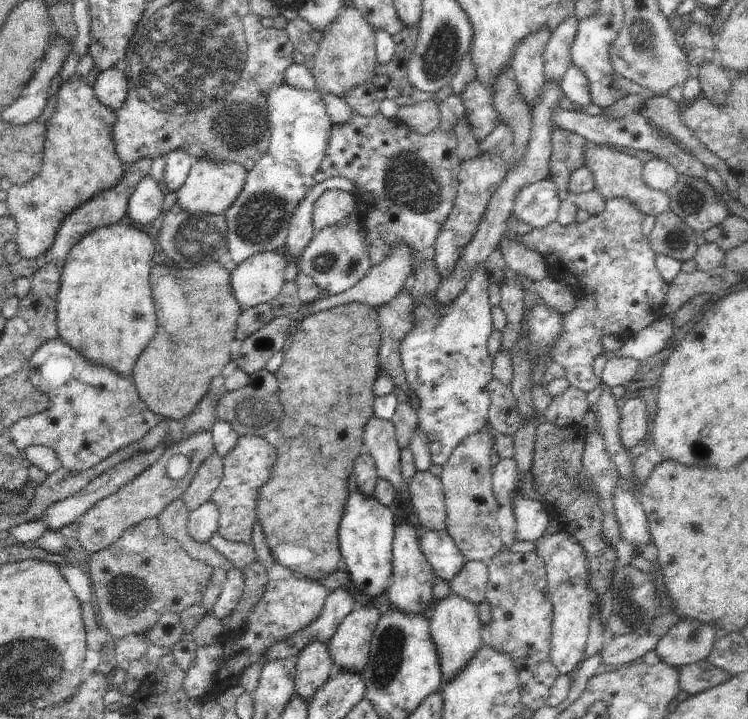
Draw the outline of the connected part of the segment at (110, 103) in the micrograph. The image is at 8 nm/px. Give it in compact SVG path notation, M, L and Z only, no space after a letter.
M119 66L112 67L98 75L93 91L100 104L116 112L127 99L127 76Z

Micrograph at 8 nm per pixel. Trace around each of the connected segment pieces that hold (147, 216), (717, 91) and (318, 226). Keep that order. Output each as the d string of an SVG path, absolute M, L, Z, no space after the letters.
M146 175L136 187L136 190L130 196L127 204L127 214L131 222L136 224L150 224L160 216L164 195L158 183L151 176Z
M712 62L695 66L695 75L701 85L702 96L708 98L712 104L722 107L731 94L732 78L721 66Z
M341 189L323 192L313 204L312 224L315 232L335 225L355 208L354 195Z

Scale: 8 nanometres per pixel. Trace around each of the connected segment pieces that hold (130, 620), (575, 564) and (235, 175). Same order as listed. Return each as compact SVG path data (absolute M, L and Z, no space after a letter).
M150 517L131 526L107 549L90 555L86 564L93 590L92 603L98 622L115 637L130 633L147 633L156 621L167 612L181 613L185 608L203 600L213 567L192 558L175 538L166 536L159 527L158 517Z
M558 532L542 535L535 540L534 552L541 556L547 572L547 591L553 604L553 621L551 626L550 660L559 670L560 675L568 675L583 659L589 635L592 596L587 585L587 556L583 546L569 533Z
M196 160L189 170L185 183L176 191L176 209L187 213L222 215L240 194L247 172L239 163L228 162L216 165L205 160Z

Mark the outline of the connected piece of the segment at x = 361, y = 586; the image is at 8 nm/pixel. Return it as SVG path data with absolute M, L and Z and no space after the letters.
M354 472L348 476L349 497L344 509L344 516L339 524L339 545L342 558L347 566L347 573L350 575L351 584L356 586L360 601L374 600L380 594L386 592L389 587L388 578L392 574L393 540L395 537L394 514L378 502L374 497L364 496L356 486Z

